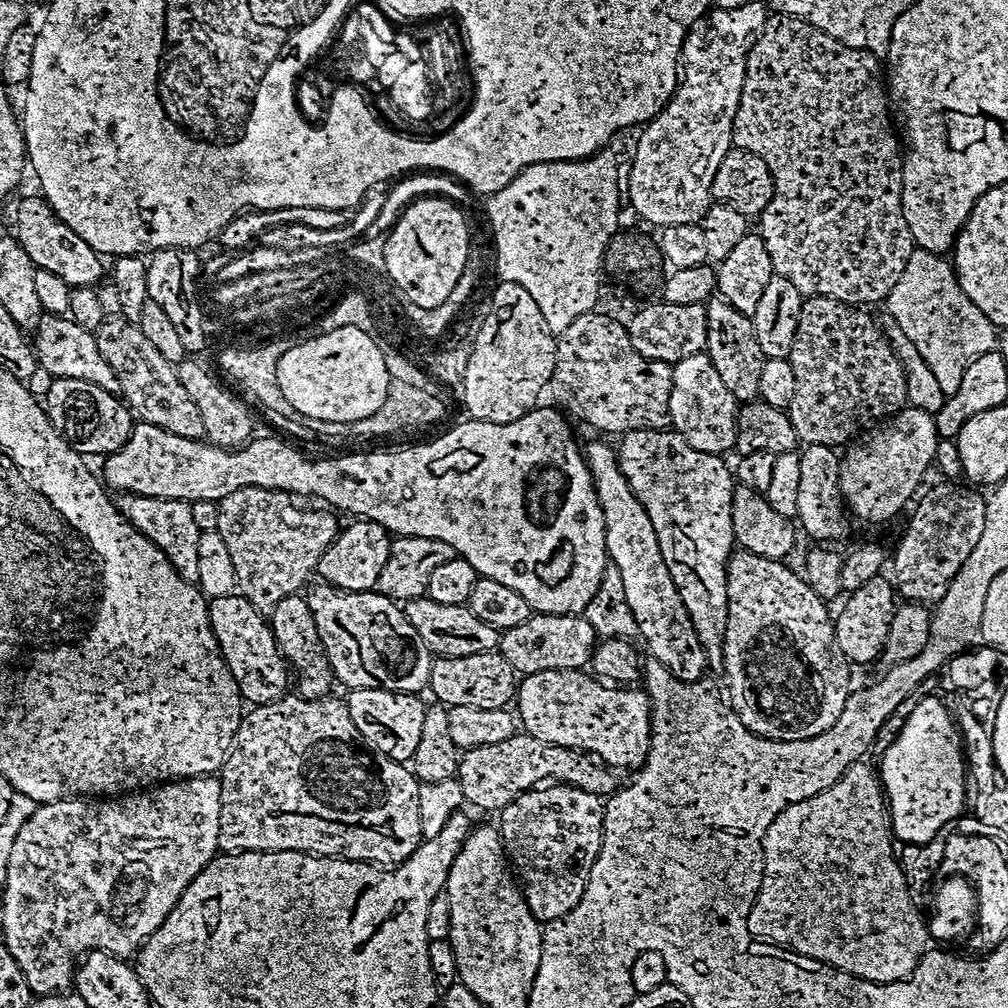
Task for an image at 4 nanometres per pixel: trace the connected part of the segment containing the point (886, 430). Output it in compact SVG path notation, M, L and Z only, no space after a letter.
M905 406L887 417L867 436L868 441L857 443L848 460L847 456L841 459L839 489L856 515L872 524L880 524L898 515L907 506L908 499L923 482L942 438L936 433L935 415L911 406Z

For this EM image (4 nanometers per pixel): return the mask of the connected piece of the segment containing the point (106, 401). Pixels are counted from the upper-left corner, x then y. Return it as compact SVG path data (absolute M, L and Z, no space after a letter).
M71 378L53 379L53 384L48 388L48 400L46 399L46 411L53 421L58 422L58 427L65 440L85 457L107 457L109 452L116 452L132 436L134 419L132 412L112 392L107 392L96 380L74 380Z

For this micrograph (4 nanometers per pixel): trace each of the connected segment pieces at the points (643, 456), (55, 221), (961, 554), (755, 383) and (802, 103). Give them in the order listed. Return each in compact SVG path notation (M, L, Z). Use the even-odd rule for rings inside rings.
M633 428L631 432L623 433L619 440L620 469L626 474L646 514L650 514L650 522L658 534L662 558L693 624L724 625L728 620L728 562L736 544L732 521L733 469L727 468L719 455L700 453L675 430Z
M43 195L28 196L20 204L20 228L22 243L41 272L58 274L73 289L99 285L104 276L104 264L100 253L96 252L86 238L74 232L48 205Z
M942 484L917 504L896 552L894 550L894 586L897 593L913 603L931 604L948 592L952 580L960 576L964 564L986 530L988 503L984 494L963 484Z
M722 298L708 300L708 347L706 353L710 362L722 378L727 390L732 392L737 402L751 402L760 395L762 370L765 357L762 346L758 346L756 331L752 325L752 317L734 310Z
M787 14L769 15L764 28L752 43L752 50L748 53L746 64L746 78L742 86L742 98L738 102L738 114L734 114L734 130L732 143L737 148L746 150L750 154L758 154L762 162L772 175L772 200L766 205L758 217L758 235L764 239L766 254L770 254L772 271L775 275L786 278L798 286L801 296L829 296L843 304L853 306L868 306L887 301L890 290L902 278L902 270L906 270L906 262L910 258L914 247L910 226L906 226L906 214L902 210L902 182L904 181L904 158L902 140L896 137L892 129L890 108L890 93L886 87L886 76L882 71L881 61L872 52L861 48L851 48L838 38L830 38L818 26L800 20L796 16Z

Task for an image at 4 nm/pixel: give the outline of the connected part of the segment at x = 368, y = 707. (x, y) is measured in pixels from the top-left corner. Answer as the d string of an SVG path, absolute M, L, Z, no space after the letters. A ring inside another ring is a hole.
M354 688L347 695L350 718L354 718L354 726L358 726L365 745L383 752L392 760L411 761L418 750L418 742L422 742L426 704L420 701L421 697L410 692L391 692L381 688Z

